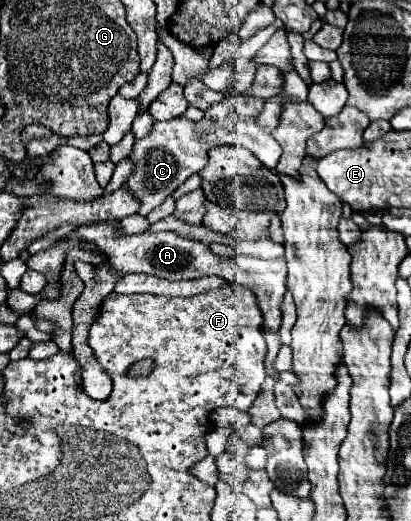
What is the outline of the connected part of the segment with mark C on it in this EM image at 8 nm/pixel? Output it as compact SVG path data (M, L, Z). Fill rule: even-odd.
M231 95L221 103L211 105L205 111L201 121L189 121L177 117L171 121L155 121L153 131L145 139L137 139L133 153L129 155L135 161L135 173L127 179L129 191L141 201L141 215L147 215L151 209L161 205L181 183L185 183L193 173L203 169L207 163L207 151L217 145L239 145L249 149L265 167L275 169L281 157L281 145L273 141L269 129L265 129L257 115L263 109L263 99L247 95Z

